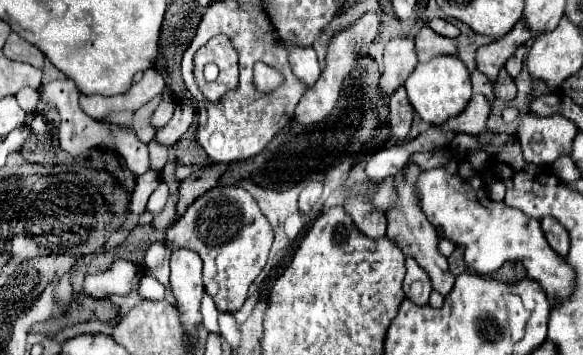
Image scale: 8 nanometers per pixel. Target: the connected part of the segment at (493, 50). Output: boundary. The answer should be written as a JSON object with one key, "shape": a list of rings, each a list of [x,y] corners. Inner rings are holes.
{"shape":[[[523,22],[515,24],[513,30],[509,34],[505,34],[503,38],[477,48],[475,52],[475,62],[477,62],[477,70],[481,74],[485,74],[489,78],[489,82],[493,84],[497,80],[499,70],[503,68],[503,64],[515,54],[515,50],[525,44],[527,40],[531,40],[531,32],[527,32],[527,28],[523,26]]]}

